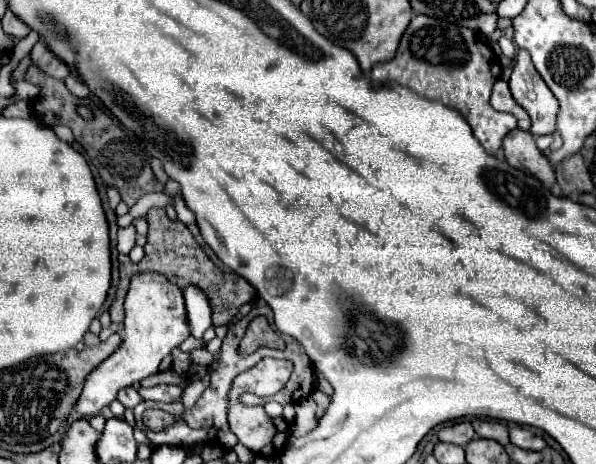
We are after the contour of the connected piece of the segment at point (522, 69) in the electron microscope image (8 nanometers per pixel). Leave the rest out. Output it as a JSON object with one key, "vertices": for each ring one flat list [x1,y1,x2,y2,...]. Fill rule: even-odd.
{"vertices":[[518,49,516,65,510,75,510,91,520,107,524,107,532,119,530,133,534,137,552,135,556,131,558,101,548,89,544,79,534,69,528,51]]}

